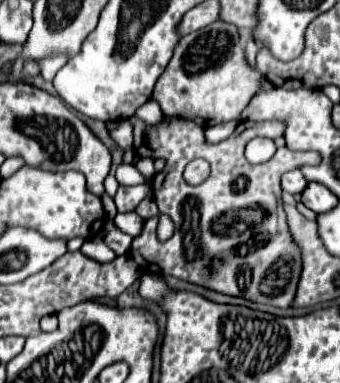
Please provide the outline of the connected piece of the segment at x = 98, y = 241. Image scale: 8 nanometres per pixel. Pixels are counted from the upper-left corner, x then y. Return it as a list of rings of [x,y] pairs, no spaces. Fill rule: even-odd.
[[[90,238],[90,240],[86,240],[80,250],[82,250],[82,254],[86,254],[86,256],[98,260],[98,262],[110,262],[110,260],[116,258],[114,250],[110,250],[110,246],[102,238]]]

